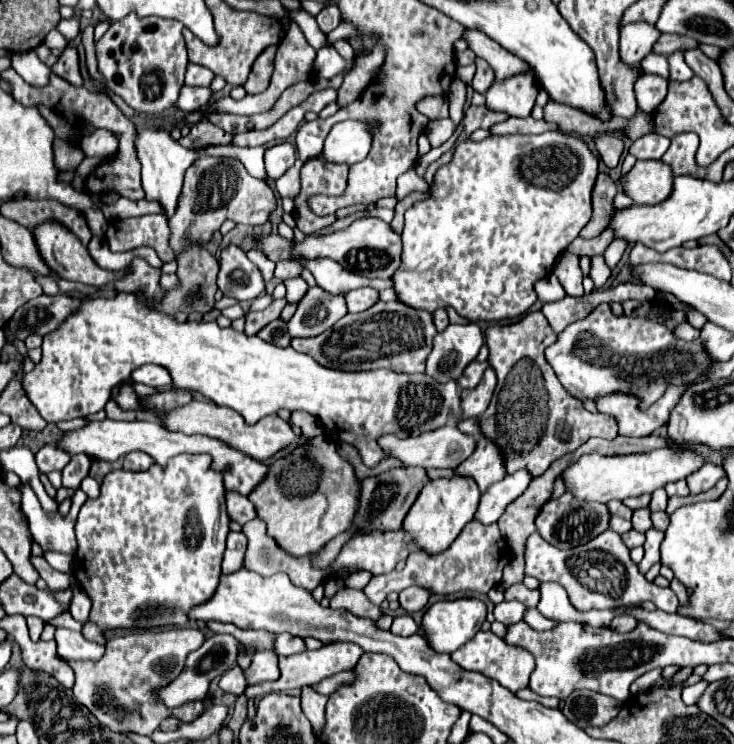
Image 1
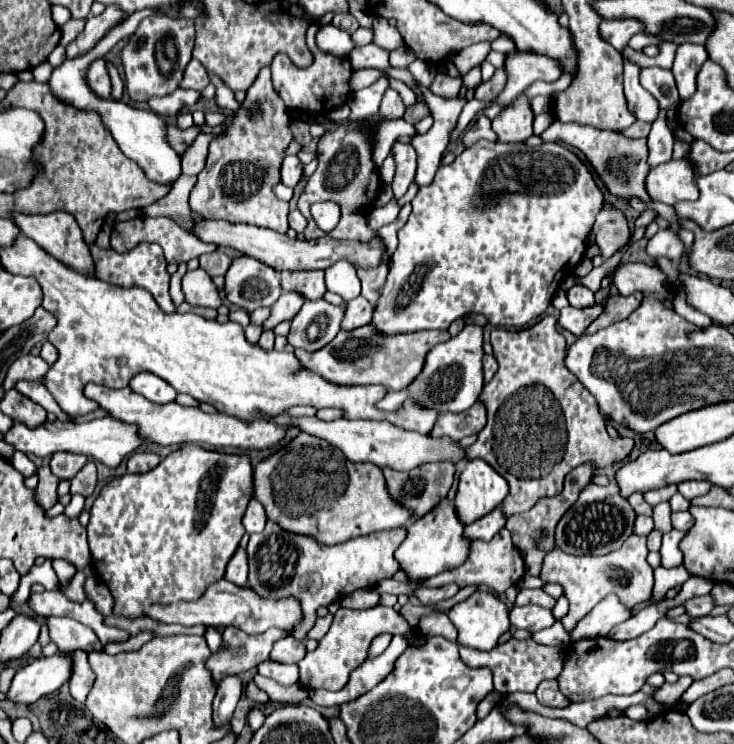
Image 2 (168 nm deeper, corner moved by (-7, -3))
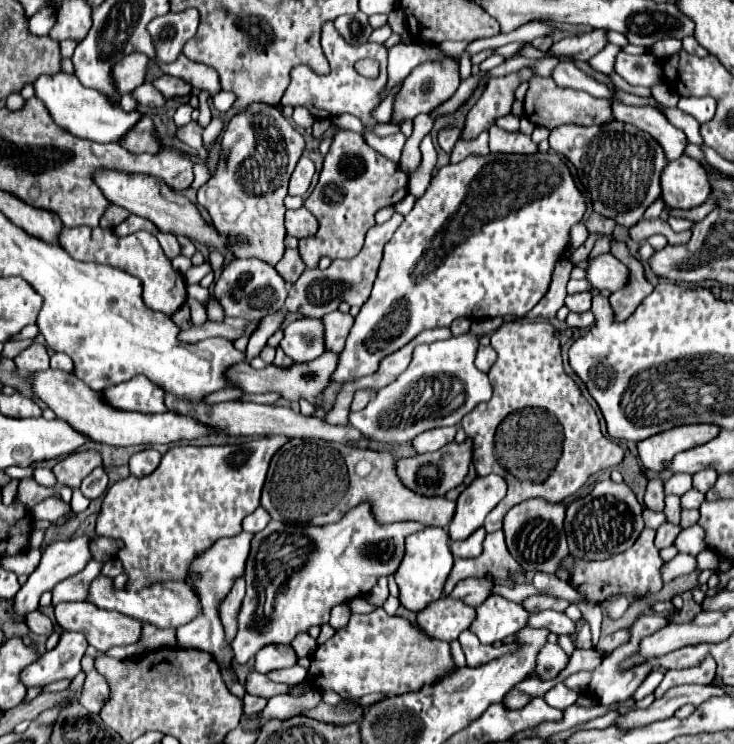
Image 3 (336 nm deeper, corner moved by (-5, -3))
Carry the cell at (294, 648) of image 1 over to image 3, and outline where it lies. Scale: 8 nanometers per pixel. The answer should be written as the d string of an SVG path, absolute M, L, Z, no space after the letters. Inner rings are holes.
M267 645L255 655L253 669L261 675L267 675L267 671L293 667L295 663L297 663L297 655L291 645Z

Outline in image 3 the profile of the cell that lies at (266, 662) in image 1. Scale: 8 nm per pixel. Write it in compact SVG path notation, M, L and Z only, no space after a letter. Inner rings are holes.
M295 665L295 667L291 667L291 669L279 669L279 671L271 671L269 675L267 675L271 681L275 681L275 683L285 683L285 685L299 685L299 683L303 683L305 681L305 677L307 677L307 671L303 669L303 667L299 667L299 665Z

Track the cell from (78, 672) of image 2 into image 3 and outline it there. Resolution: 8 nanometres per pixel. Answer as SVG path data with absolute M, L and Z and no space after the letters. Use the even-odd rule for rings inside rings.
M85 655L83 657L83 671L87 673L79 703L91 713L91 715L99 715L99 711L103 709L103 703L107 703L109 695L111 695L111 687L107 683L107 679L103 675L97 673L95 669L95 659Z

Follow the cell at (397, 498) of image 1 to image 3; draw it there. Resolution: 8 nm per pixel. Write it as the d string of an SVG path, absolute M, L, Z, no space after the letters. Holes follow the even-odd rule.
M465 439L463 443L453 441L451 445L441 447L439 451L433 451L433 453L415 455L409 459L399 459L397 473L403 481L403 485L409 487L411 491L427 495L427 497L435 497L435 495L445 495L449 489L461 485L469 473L471 463L473 463L473 443L471 443L471 439Z

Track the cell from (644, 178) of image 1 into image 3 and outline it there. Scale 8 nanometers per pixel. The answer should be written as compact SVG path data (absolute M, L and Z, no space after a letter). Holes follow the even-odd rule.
M687 155L671 161L661 175L661 189L667 207L693 209L711 195L711 185L703 165Z

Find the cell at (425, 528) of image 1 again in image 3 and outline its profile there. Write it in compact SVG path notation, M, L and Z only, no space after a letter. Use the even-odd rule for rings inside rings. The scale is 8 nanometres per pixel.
M427 527L419 533L407 537L405 543L405 557L395 573L395 581L399 587L399 603L401 607L419 613L427 603L439 601L443 595L443 585L453 567L453 555L449 551L449 533L441 527Z

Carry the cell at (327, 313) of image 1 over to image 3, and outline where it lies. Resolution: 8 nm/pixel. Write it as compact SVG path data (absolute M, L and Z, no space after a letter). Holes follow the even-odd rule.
M297 319L285 329L281 349L293 363L309 363L317 359L323 347L323 323L321 319Z

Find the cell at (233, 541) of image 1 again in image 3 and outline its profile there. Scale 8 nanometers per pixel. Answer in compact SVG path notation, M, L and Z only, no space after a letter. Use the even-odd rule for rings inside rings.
M237 579L235 587L231 589L231 593L227 595L227 599L223 601L223 605L219 609L221 611L221 623L223 623L223 629L227 635L227 645L231 645L233 637L235 637L237 615L239 615L239 607L241 607L243 597L245 597L245 579Z

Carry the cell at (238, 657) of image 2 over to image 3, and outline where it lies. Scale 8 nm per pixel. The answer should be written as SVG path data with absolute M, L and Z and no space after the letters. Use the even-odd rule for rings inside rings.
M363 501L341 521L315 527L315 525L285 525L281 521L271 521L263 531L259 531L251 541L251 553L247 559L245 581L247 593L239 611L239 631L233 641L233 653L237 653L237 663L247 663L255 653L271 643L291 643L293 637L301 631L307 631L311 625L325 625L329 613L335 605L345 603L353 597L367 597L373 585L381 575L393 575L405 555L405 537L425 529L417 521L401 523L379 523L373 515L371 501ZM267 605L273 607L267 621Z

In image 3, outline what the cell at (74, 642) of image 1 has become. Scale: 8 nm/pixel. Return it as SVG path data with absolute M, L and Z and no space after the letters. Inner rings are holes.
M39 609L37 611L31 611L25 615L25 625L37 633L37 635L51 635L53 633L53 623L47 615L43 615Z

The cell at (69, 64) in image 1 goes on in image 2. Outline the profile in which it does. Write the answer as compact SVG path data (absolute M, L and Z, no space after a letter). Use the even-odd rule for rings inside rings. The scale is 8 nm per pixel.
M97 59L89 65L89 75L87 75L87 83L89 89L97 95L101 95L101 99L109 99L111 97L111 79L107 75L105 69L105 61Z

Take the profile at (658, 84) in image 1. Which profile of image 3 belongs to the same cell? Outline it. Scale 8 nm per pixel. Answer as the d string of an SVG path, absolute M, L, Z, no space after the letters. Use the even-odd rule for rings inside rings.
M617 53L615 57L615 73L621 75L629 85L641 85L641 87L653 87L663 81L663 71L655 55L643 53L643 55L627 55Z

